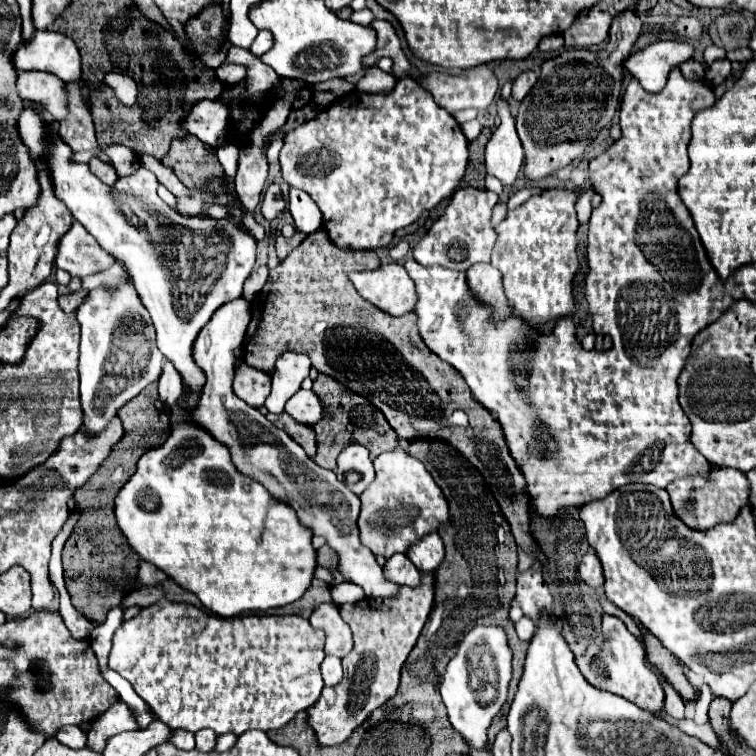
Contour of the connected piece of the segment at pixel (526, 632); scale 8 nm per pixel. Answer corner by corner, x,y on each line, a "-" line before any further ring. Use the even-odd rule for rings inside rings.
523,617
519,623
515,623
515,631
519,635
521,641
531,641
531,635
533,635
533,621
529,617

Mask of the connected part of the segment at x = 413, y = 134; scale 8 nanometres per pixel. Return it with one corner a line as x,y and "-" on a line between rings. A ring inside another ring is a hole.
401,77
389,93
353,91
331,103
331,107
315,115
315,119
289,131
279,161
283,179
309,193
321,209
321,227
335,247
375,251
387,247
393,241
395,231
415,223
423,211
433,209
441,199
455,191
467,167
467,145
469,141
455,117
439,107
431,93
413,79

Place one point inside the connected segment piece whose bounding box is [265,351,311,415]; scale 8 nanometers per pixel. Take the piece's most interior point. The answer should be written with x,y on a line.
291,368

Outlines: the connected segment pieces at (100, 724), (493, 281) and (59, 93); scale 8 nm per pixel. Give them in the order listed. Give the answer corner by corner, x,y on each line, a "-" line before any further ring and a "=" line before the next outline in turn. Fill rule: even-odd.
119,701
115,707
105,711
99,719
95,719
89,737
87,737
87,749
95,753
103,753
103,747
111,735
119,735
123,731
137,731
139,725
135,721
133,711
127,703
=
477,263
467,271
467,283
471,291
495,311
495,315
505,317
509,315
509,303
503,295
501,275
491,263
=
19,71
17,91
27,103
43,101
55,121
67,117
65,83
59,77
43,71

